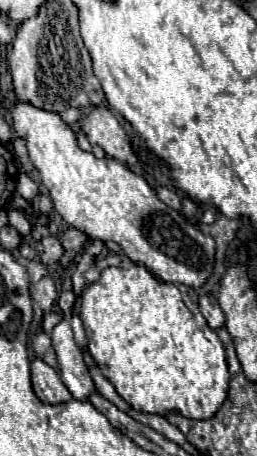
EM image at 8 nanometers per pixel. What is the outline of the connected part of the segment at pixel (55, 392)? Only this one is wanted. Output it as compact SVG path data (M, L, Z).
M33 359L31 363L31 383L33 383L33 391L35 395L43 401L43 403L65 403L71 399L67 387L63 385L61 377L57 377L57 371L53 367L49 367L43 359Z

